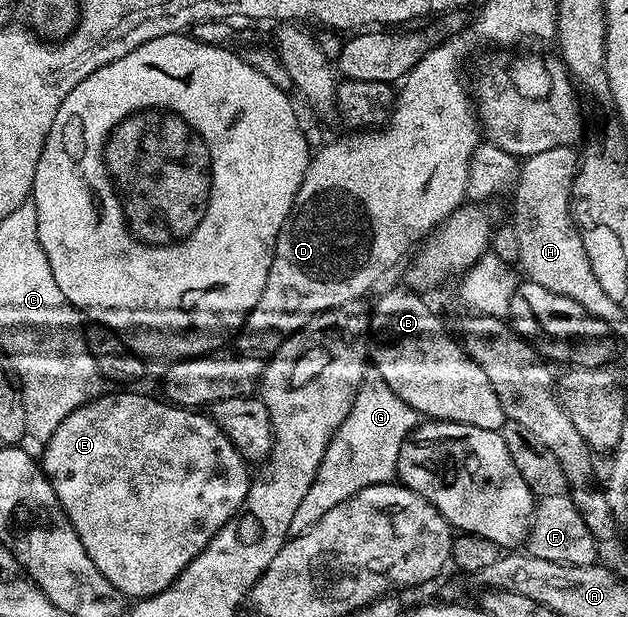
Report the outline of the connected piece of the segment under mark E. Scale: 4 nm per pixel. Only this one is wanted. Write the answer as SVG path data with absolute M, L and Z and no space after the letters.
M102 393L101 397L83 404L71 416L67 416L67 420L59 424L59 428L55 428L55 436L44 443L45 455L40 455L39 458L42 470L55 488L55 496L59 496L59 504L65 509L65 515L71 520L79 540L83 540L83 548L87 548L87 556L95 560L95 568L99 568L99 572L103 572L103 576L107 576L107 580L111 580L111 584L119 588L119 592L133 600L150 598L153 594L163 592L177 579L183 568L187 568L187 564L191 564L191 560L195 560L195 556L203 552L203 548L219 530L237 515L245 503L251 481L251 470L245 459L208 413L175 406L168 400L158 398L148 398L145 394Z

